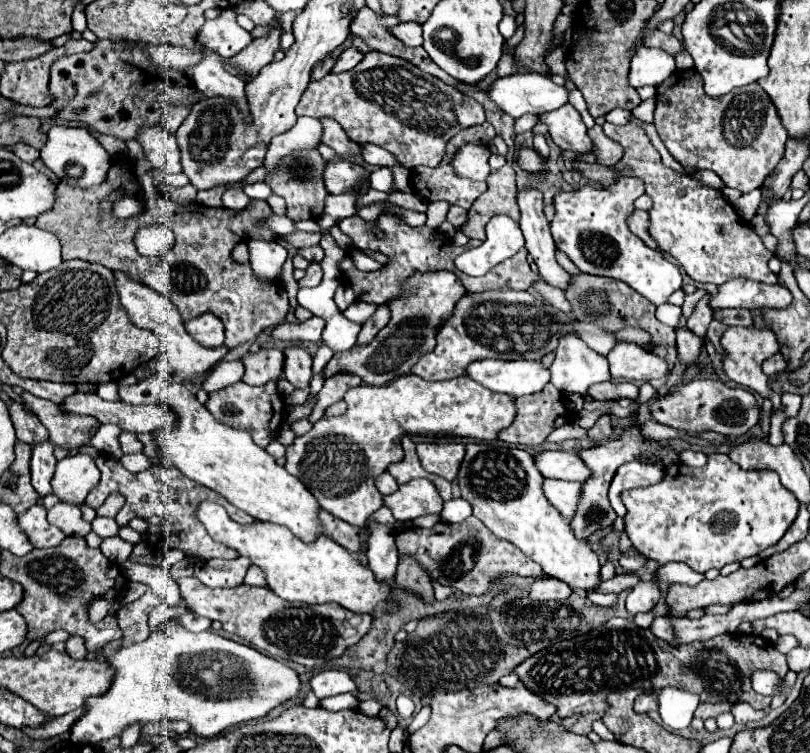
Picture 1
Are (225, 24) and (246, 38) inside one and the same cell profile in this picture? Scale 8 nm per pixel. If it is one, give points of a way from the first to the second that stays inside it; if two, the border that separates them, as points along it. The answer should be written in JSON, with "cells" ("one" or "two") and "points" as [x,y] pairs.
{"cells":"one","points":[[236,35]]}

